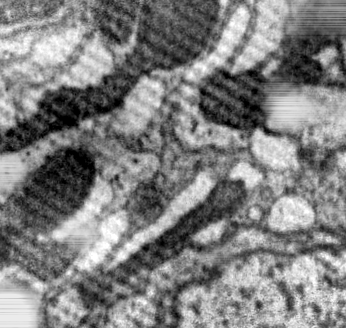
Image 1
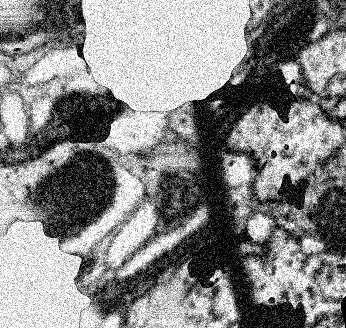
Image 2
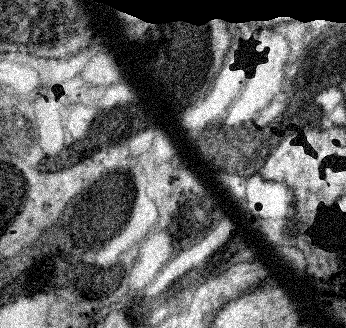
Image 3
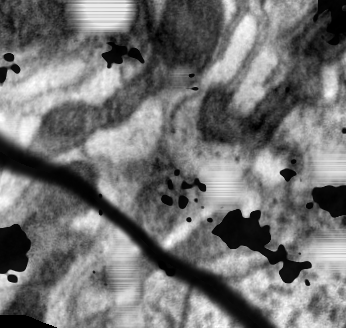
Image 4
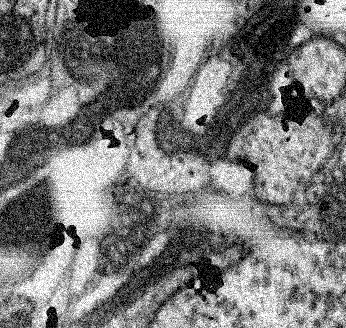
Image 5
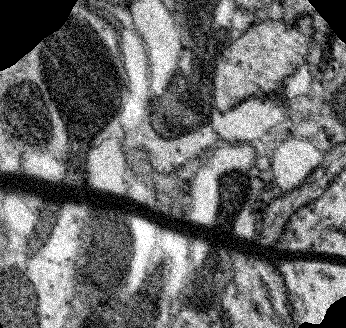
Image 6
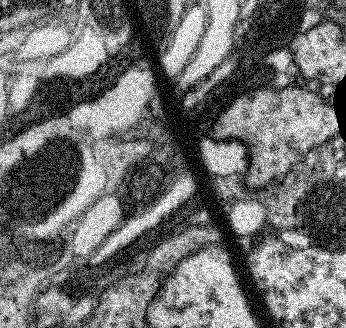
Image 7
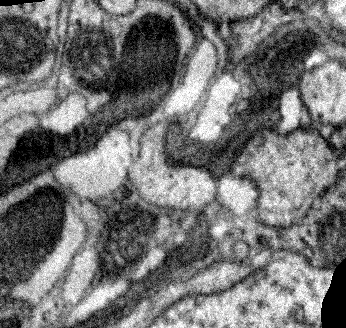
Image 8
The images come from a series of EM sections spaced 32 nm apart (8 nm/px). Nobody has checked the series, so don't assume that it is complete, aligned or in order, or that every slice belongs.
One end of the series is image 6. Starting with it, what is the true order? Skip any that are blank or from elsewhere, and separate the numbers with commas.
6, 1, 3, 7, 2, 4, 8, 5

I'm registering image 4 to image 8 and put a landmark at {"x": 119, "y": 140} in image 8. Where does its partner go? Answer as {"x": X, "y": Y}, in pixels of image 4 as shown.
{"x": 153, "y": 113}

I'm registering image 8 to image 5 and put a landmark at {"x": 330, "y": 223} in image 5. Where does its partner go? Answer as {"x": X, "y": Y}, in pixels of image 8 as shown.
{"x": 327, "y": 252}

